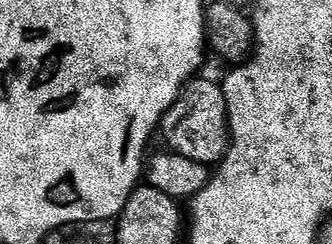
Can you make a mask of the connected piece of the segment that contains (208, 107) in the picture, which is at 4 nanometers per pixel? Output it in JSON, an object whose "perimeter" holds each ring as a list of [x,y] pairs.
{"perimeter":[[[193,79],[184,86],[184,92],[180,98],[170,107],[170,111],[162,122],[162,137],[168,140],[167,148],[171,152],[182,155],[186,159],[194,159],[194,163],[202,163],[209,167],[223,161],[224,154],[228,152],[228,108],[224,98],[223,88],[212,81],[200,81]]]}

